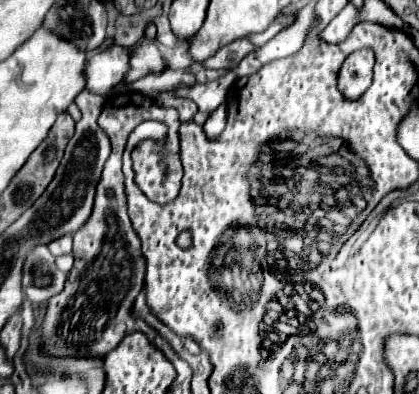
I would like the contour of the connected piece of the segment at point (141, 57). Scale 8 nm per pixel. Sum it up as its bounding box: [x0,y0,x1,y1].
[125,23,167,85]

